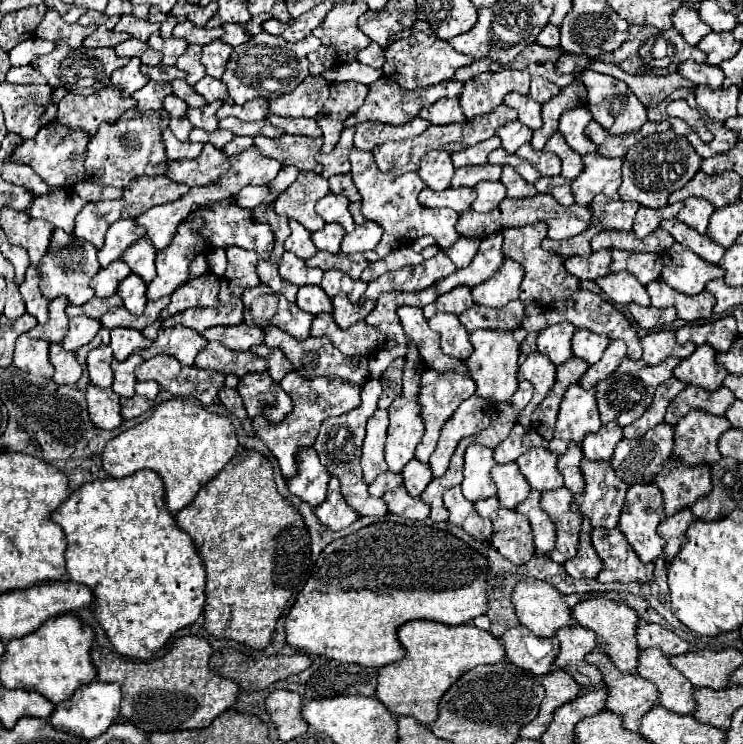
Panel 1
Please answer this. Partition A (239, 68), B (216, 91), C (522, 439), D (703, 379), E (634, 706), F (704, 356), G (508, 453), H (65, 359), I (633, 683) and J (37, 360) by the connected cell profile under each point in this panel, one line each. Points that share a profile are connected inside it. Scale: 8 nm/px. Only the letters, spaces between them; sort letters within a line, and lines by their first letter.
A
B
C G
D F
E I
H
J

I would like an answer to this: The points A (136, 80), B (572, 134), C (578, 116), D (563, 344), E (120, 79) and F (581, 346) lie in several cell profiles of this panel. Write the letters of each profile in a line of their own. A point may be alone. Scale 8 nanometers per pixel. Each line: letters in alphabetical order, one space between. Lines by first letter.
A E
B C
D
F

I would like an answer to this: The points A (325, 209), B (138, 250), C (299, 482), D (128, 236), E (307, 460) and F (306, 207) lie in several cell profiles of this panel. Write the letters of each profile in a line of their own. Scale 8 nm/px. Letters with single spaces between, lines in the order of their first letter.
A
B
C E
D
F

